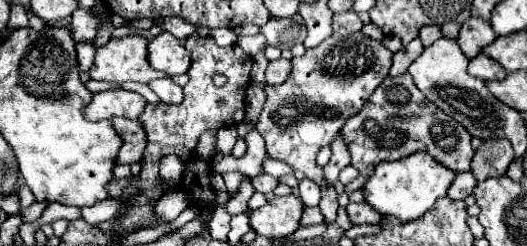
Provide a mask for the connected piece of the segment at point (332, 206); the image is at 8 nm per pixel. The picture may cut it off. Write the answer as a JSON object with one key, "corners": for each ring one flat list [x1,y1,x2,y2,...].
{"corners":[[353,33,349,37,329,37,329,39,321,41,317,47,307,49,305,55,291,59,293,69,291,69,291,75,289,75,289,79,285,83,265,87,267,99,265,99,265,105,263,105,263,111,259,115,259,121,257,121,255,129,263,135,265,145,267,145,267,153,273,159,285,161,293,171,301,171,305,177,319,183,321,193,323,193,319,209,321,209,321,213,325,217,325,223,335,221,339,203,337,203,335,189,325,187,325,183,323,183,323,169,315,163,317,151,323,145,333,143,335,137,339,135,341,127,345,125,345,121,351,115,361,111,361,107,365,105,369,95,375,91,375,87,387,77,389,67,391,67,391,55,393,53,389,49,385,49,379,41,375,41,375,39,371,39,371,37,363,35,363,33]]}

